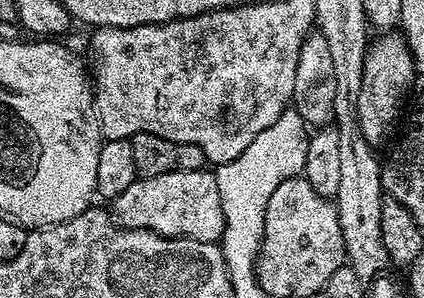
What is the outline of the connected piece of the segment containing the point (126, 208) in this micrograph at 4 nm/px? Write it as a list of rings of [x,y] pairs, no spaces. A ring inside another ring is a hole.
[[[206,167],[196,171],[168,171],[168,175],[139,177],[132,187],[128,187],[128,191],[124,191],[124,195],[113,198],[112,205],[113,216],[123,229],[150,229],[162,237],[187,237],[215,243],[222,240],[224,211],[220,203],[220,191],[216,187],[214,173]]]

